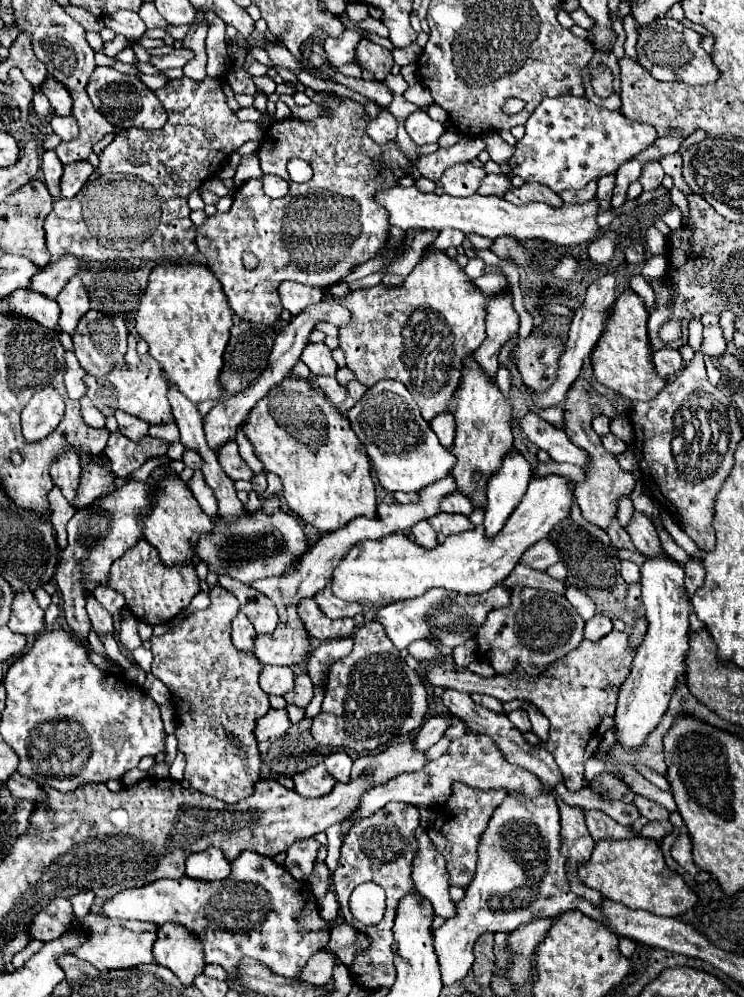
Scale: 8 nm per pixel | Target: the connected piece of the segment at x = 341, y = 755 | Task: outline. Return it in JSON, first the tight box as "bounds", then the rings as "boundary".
{"bounds":[324,752,352,782],"boundary":[[[334,752],[324,760],[328,772],[338,780],[338,782],[348,782],[350,780],[350,768],[352,768],[352,758],[346,752]]]}

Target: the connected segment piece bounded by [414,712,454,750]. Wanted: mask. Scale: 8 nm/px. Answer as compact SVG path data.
M448 712L442 714L434 714L428 720L424 720L424 724L420 726L418 734L416 734L416 748L418 750L428 750L432 744L436 744L444 732L448 730L448 726L452 724L454 716L448 716Z

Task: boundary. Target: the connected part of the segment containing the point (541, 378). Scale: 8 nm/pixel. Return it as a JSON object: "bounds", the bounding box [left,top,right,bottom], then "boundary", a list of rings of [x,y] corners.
{"bounds":[514,332,564,390],"boundary":[[[532,332],[514,352],[514,362],[522,374],[522,380],[532,390],[546,390],[556,378],[558,356],[564,344],[558,338],[544,338],[542,332]]]}

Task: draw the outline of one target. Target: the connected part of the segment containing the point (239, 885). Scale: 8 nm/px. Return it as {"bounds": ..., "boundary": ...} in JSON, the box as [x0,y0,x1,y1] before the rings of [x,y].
{"bounds":[102,850,330,978],"boundary":[[[248,850],[242,852],[236,860],[232,860],[230,876],[226,876],[220,882],[192,880],[190,876],[182,876],[176,880],[162,878],[152,884],[116,894],[102,906],[102,914],[120,920],[152,922],[156,926],[162,926],[166,922],[176,922],[190,928],[202,940],[206,954],[204,960],[220,964],[228,972],[228,978],[232,978],[232,972],[236,972],[236,964],[240,964],[242,958],[260,960],[264,966],[270,968],[270,972],[276,972],[278,976],[298,978],[308,958],[320,948],[324,948],[330,938],[326,922],[318,914],[316,898],[312,896],[308,882],[296,880],[284,866],[276,864],[270,856],[260,856],[258,852],[248,852]]]}

